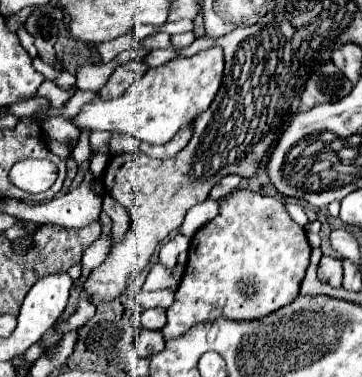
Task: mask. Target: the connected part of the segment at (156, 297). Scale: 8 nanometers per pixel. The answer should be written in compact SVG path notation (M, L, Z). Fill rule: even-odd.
M140 291L138 301L142 305L142 309L152 309L152 307L170 307L174 301L174 293L172 291Z

